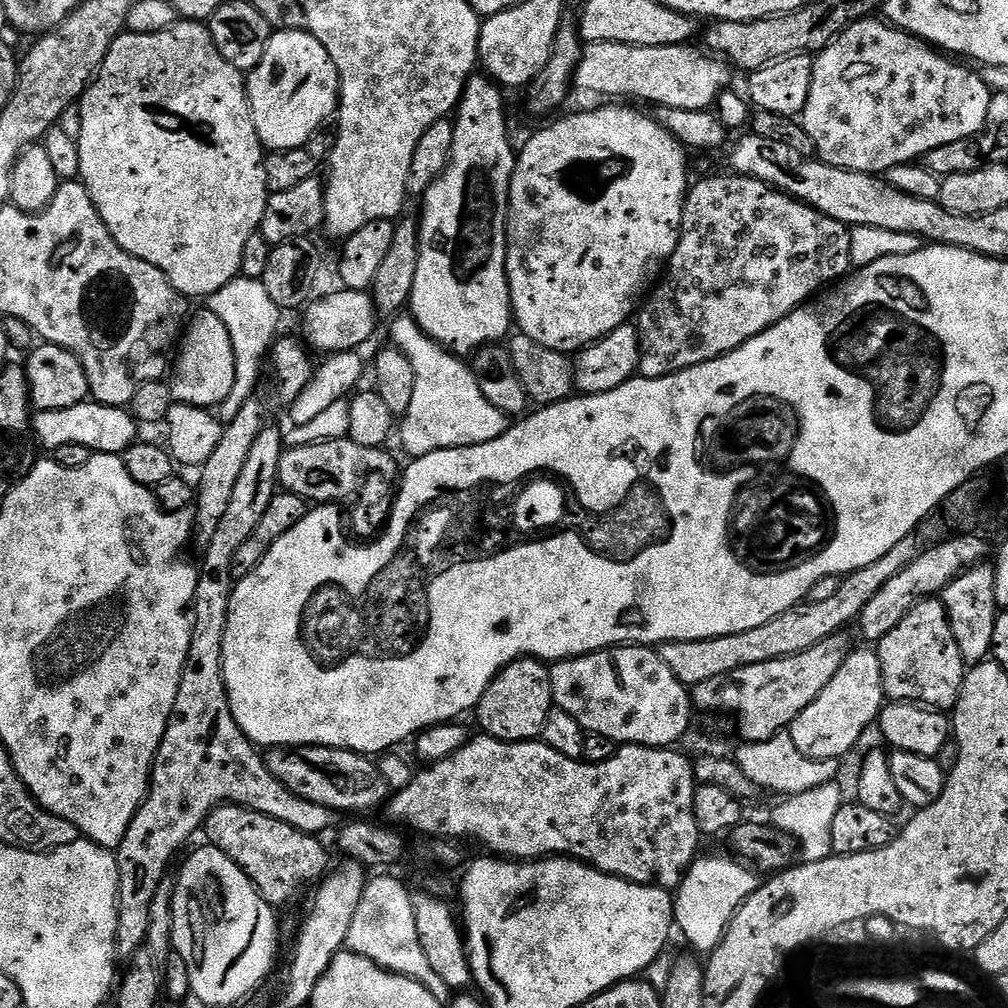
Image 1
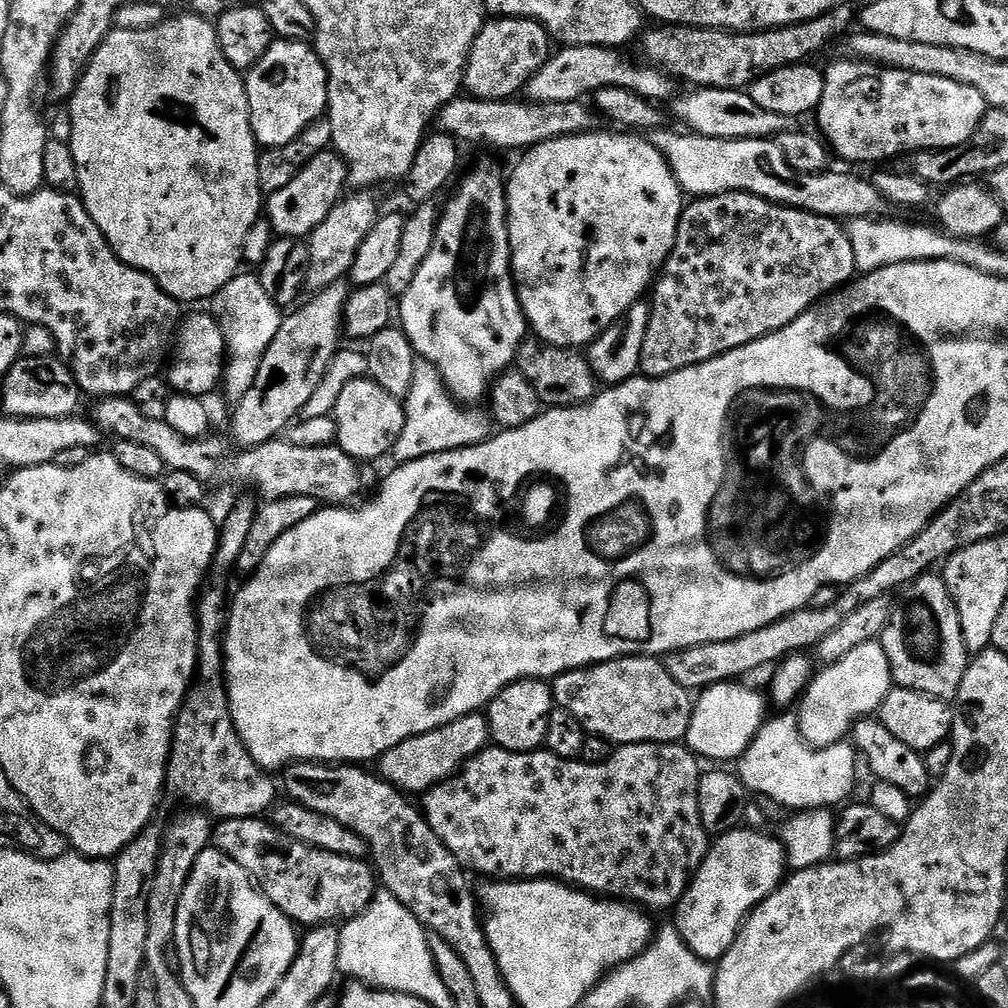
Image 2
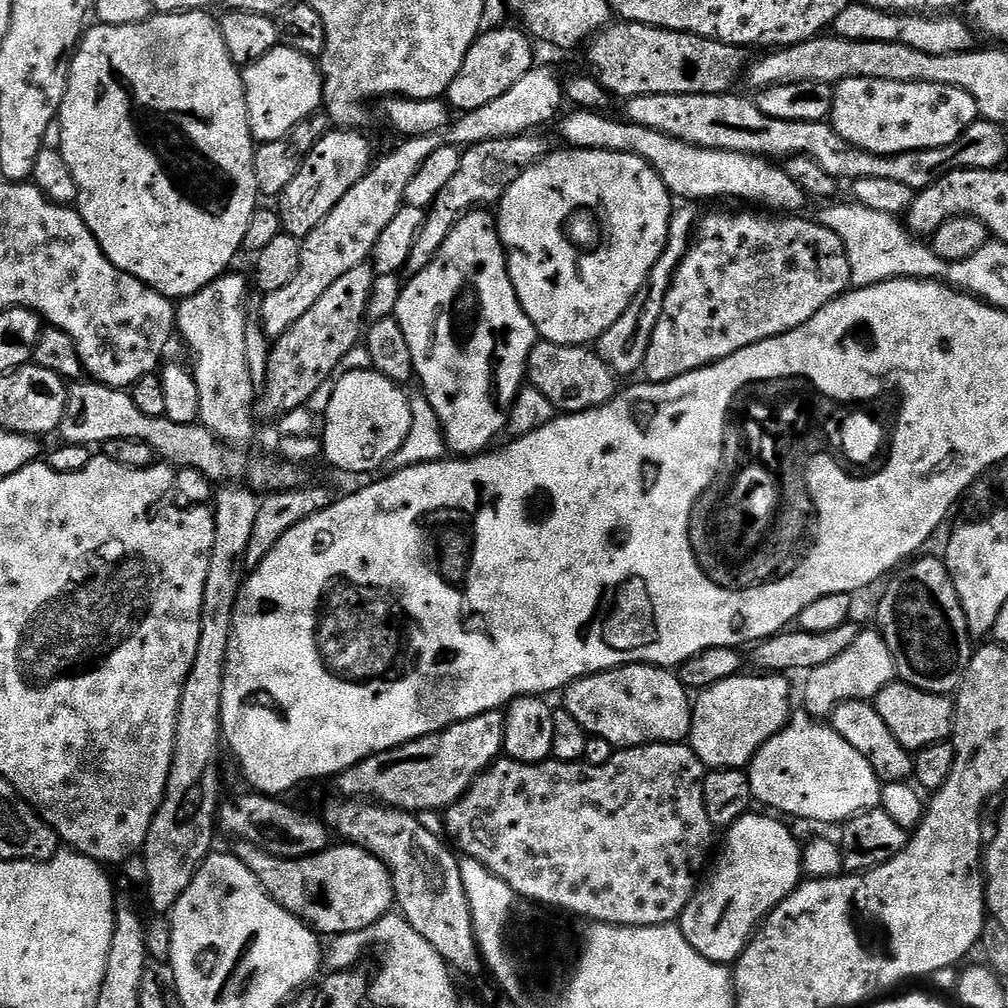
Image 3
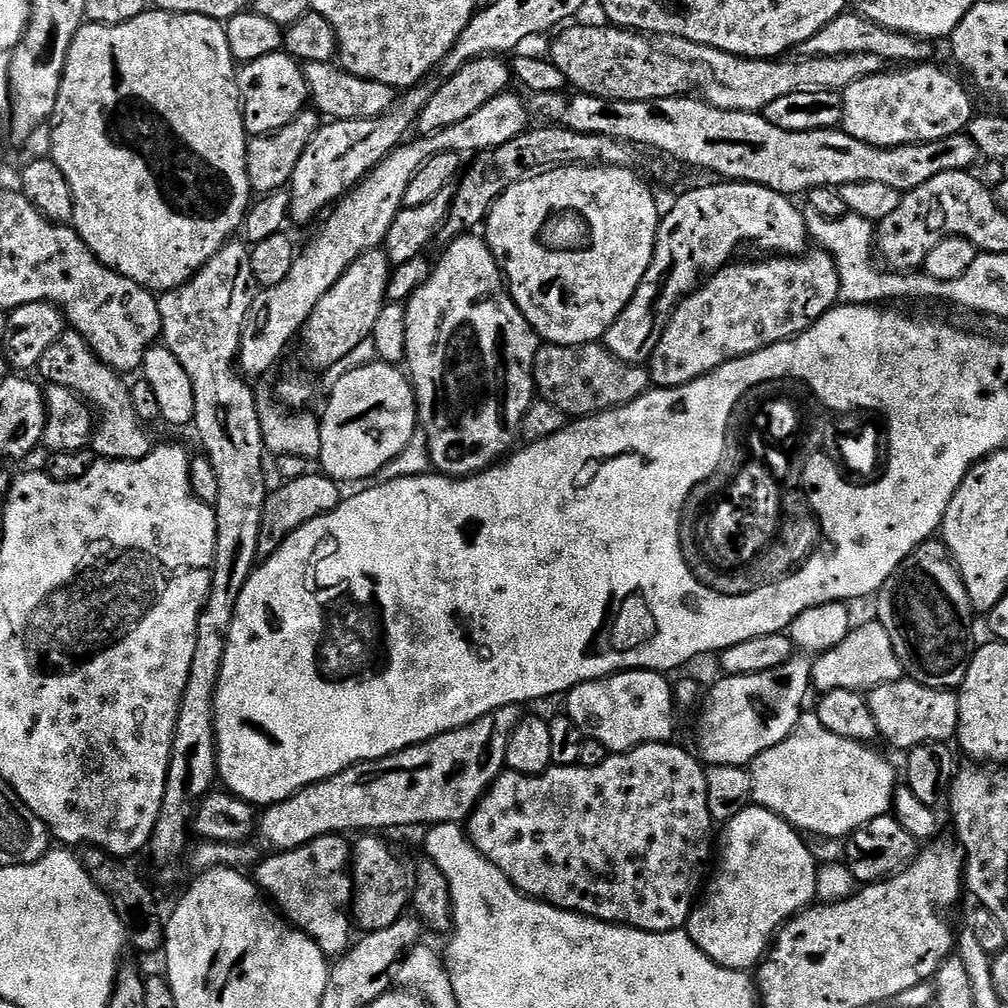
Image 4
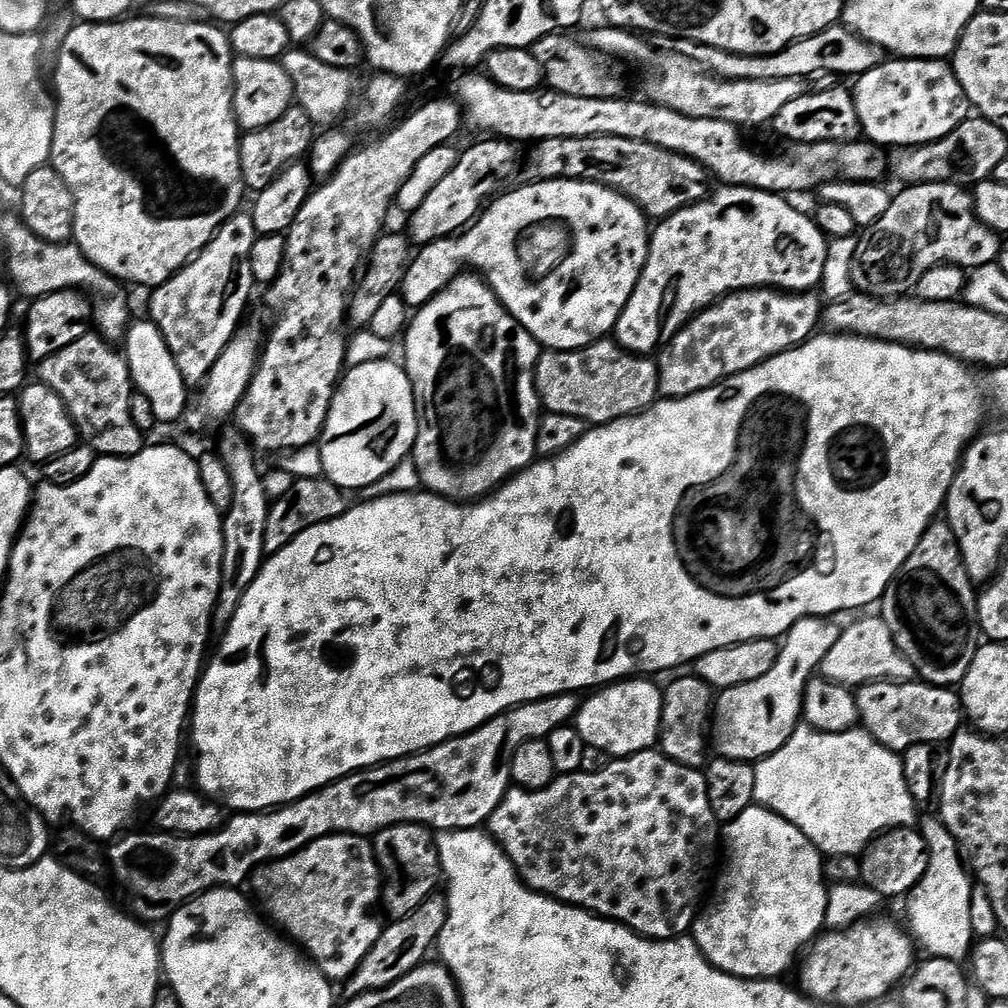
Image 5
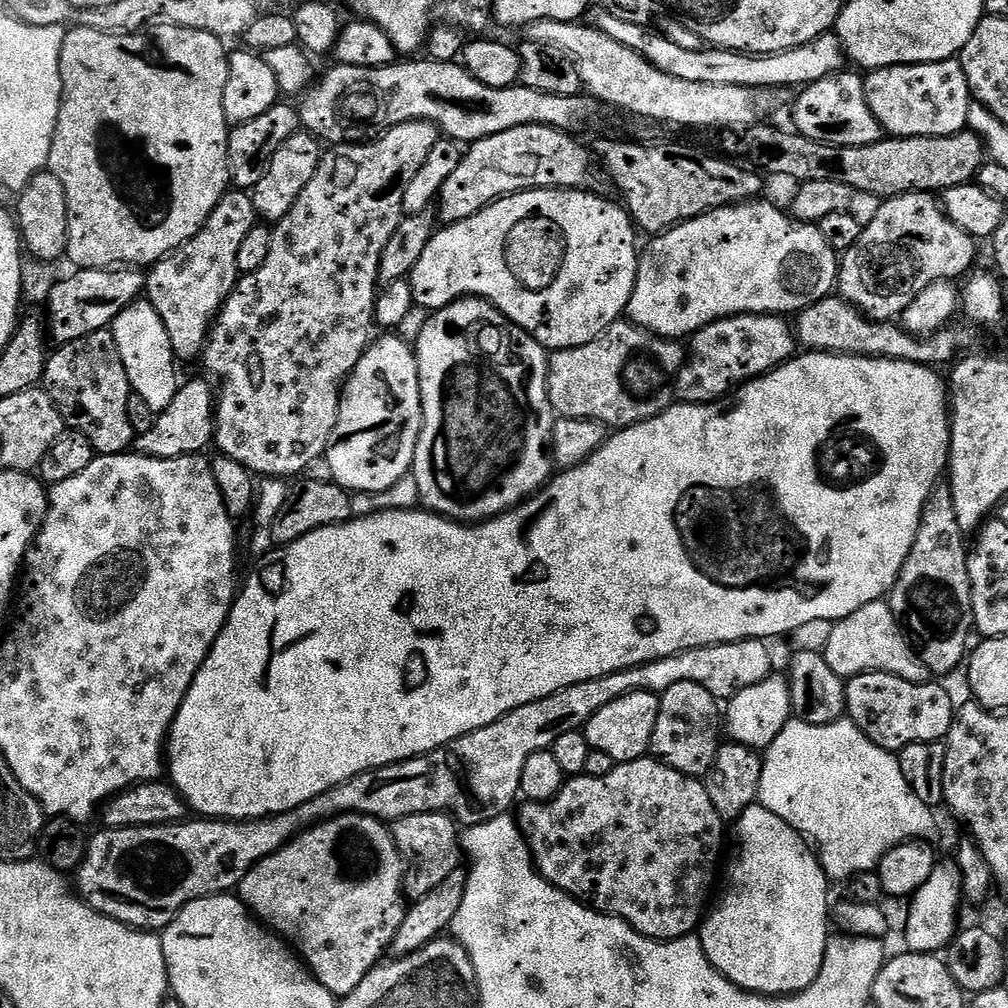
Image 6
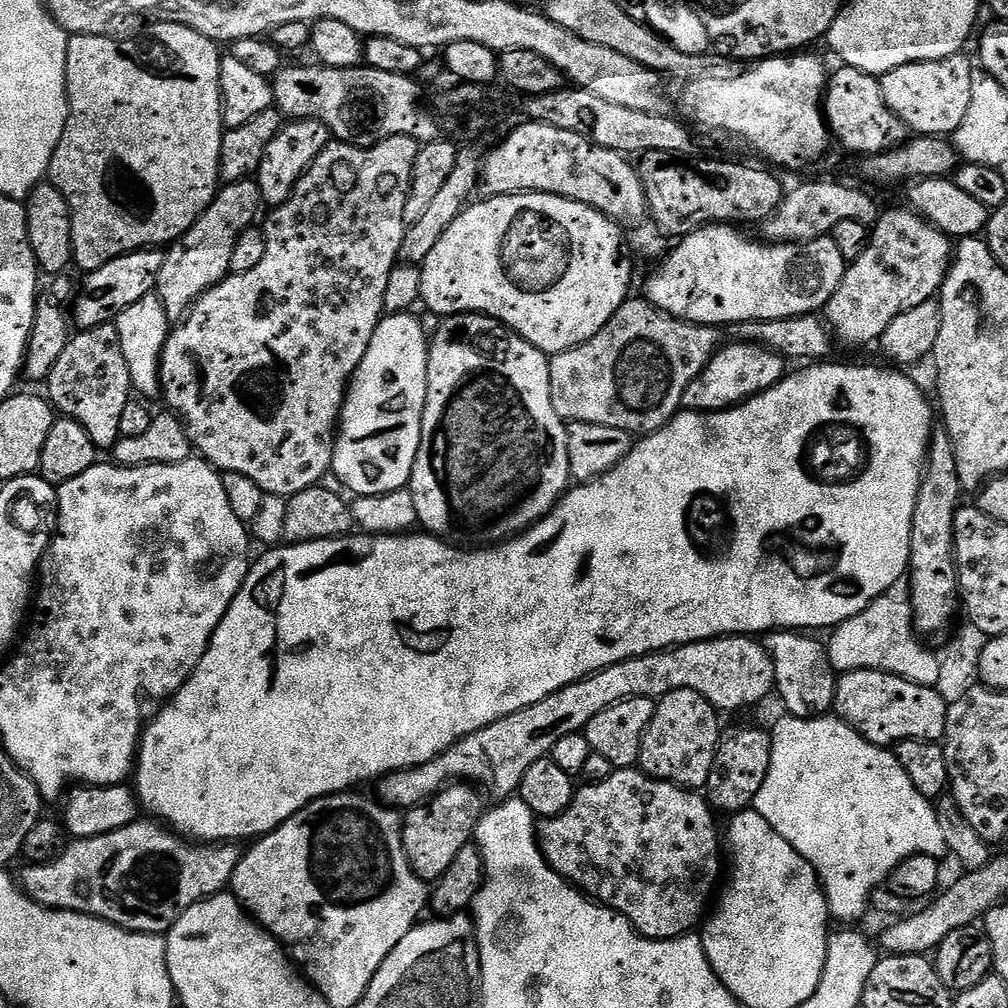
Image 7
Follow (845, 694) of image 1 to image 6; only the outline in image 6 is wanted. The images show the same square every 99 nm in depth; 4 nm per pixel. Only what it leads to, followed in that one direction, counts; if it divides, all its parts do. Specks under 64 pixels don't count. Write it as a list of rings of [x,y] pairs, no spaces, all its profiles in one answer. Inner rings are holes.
[[[881,598],[862,606],[862,610],[854,610],[854,614],[835,621],[831,628],[832,633],[822,647],[822,654],[830,670],[841,678],[861,676],[867,672],[885,672],[915,684],[923,684],[929,679],[928,667],[920,661],[917,649],[910,643],[887,599]]]

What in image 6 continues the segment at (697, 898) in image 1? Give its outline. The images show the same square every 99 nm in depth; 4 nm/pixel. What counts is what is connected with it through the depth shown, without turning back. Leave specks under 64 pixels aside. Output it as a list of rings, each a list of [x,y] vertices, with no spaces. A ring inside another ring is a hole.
[[[757,802],[750,805],[734,822],[734,828],[736,849],[728,864],[728,885],[716,909],[714,904],[698,929],[702,950],[731,984],[737,984],[739,988],[758,996],[790,996],[794,992],[806,990],[822,970],[830,939],[828,876],[820,865],[820,858],[813,845],[763,804]]]

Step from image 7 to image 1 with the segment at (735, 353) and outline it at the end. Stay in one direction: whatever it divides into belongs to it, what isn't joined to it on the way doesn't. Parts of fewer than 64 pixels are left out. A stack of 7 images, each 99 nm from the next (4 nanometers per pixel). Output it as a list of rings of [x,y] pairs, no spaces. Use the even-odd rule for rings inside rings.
[[[727,175],[710,176],[706,180],[698,181],[697,184],[695,181],[688,189],[688,197],[684,199],[684,213],[680,223],[680,240],[676,243],[674,254],[668,259],[658,283],[651,289],[650,295],[643,301],[638,312],[638,331],[640,333],[640,366],[638,372],[641,377],[653,380],[663,376],[672,376],[676,372],[705,364],[714,358],[733,352],[735,348],[742,346],[750,338],[754,338],[768,328],[775,326],[779,320],[789,316],[801,304],[807,304],[825,286],[849,275],[852,268],[849,225],[814,210],[810,205],[796,200],[793,196],[787,196],[785,192],[779,192],[778,189],[770,187],[766,182],[758,182],[749,176]]]

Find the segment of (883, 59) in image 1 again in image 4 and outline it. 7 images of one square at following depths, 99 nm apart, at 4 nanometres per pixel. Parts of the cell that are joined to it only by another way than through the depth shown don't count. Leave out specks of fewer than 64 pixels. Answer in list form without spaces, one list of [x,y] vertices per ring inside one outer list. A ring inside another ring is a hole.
[[[925,62],[901,67],[899,70],[885,70],[870,78],[862,78],[862,82],[854,82],[854,86],[845,88],[844,122],[842,131],[850,134],[850,138],[858,138],[858,142],[873,144],[879,148],[897,148],[903,144],[921,144],[931,140],[941,140],[947,136],[959,136],[972,121],[974,109],[968,92],[948,72],[935,68],[935,63]]]

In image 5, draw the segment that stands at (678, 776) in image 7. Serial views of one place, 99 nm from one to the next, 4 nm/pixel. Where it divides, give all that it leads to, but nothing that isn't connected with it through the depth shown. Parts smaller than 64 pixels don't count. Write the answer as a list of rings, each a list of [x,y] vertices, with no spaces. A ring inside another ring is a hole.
[[[695,674],[680,676],[662,688],[662,722],[660,723],[659,751],[669,760],[687,768],[703,769],[704,751],[710,748],[710,717],[714,712],[714,692],[708,683]]]

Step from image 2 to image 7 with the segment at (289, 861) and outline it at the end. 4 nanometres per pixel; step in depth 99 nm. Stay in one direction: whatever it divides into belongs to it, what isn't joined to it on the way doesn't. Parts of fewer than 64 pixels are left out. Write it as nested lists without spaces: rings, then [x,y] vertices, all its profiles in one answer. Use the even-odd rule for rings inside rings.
[[[453,782],[441,788],[431,800],[407,809],[402,820],[404,849],[410,866],[421,880],[425,882],[439,880],[446,874],[446,870],[450,870],[458,850],[473,843],[476,824],[486,811],[483,799],[485,800],[485,797],[471,783]]]

